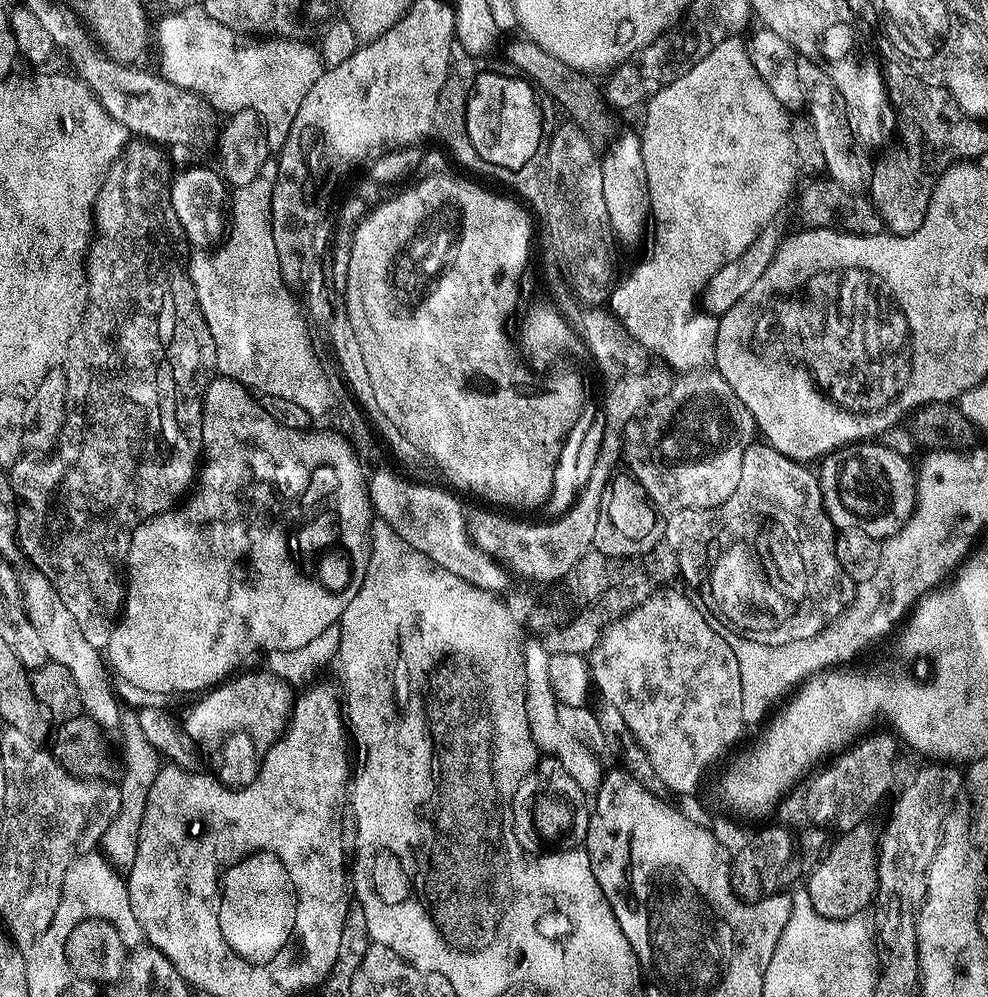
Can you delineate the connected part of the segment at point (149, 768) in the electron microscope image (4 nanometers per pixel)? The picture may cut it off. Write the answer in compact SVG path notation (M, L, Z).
M121 707L119 731L121 733L124 732L124 773L121 774L120 780L118 779L120 805L118 806L118 814L112 819L107 832L104 835L102 852L117 869L127 870L132 867L134 854L138 854L138 834L142 830L142 818L146 818L146 808L148 806L148 799L150 798L150 788L154 786L155 779L158 778L158 774L162 767L162 756L155 747L150 745L146 735L139 729L139 714L135 707Z

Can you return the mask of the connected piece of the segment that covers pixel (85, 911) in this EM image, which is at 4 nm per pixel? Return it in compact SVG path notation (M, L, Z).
M100 854L82 856L70 866L54 922L50 922L50 930L46 930L48 944L56 940L60 948L68 948L74 928L84 919L108 920L117 925L129 945L136 946L144 940L142 926L138 926L138 918L134 918L134 906L130 906L127 879Z

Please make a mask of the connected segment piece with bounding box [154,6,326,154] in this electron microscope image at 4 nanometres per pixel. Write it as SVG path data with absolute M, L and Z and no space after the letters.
M189 6L178 12L168 12L154 28L154 52L160 55L158 72L174 86L185 88L199 96L209 108L217 113L239 114L242 110L250 110L258 114L264 124L264 137L268 143L269 153L276 154L280 147L288 144L290 126L294 126L294 118L298 114L298 106L302 106L302 98L314 82L324 73L325 61L318 55L295 44L275 44L271 38L258 39L252 34L243 34L230 30L218 22L209 20L203 7Z

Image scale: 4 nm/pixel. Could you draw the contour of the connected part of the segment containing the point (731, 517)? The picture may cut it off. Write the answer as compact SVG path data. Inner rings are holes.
M749 443L744 452L738 457L738 471L734 476L732 493L730 498L722 502L716 508L687 508L671 513L664 524L663 539L674 550L676 561L680 567L682 580L688 583L687 591L691 599L695 601L701 612L709 620L715 622L725 633L733 632L733 637L750 642L762 642L762 646L786 646L786 642L802 642L812 640L819 636L829 626L843 617L846 609L854 602L856 597L856 583L843 572L835 557L835 544L838 537L838 529L832 519L824 511L824 495L820 489L820 478L811 467L803 463L788 460L785 456L774 451L768 443ZM768 508L768 548L764 548L764 511Z

